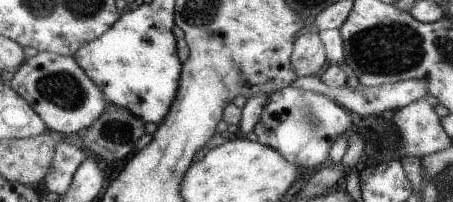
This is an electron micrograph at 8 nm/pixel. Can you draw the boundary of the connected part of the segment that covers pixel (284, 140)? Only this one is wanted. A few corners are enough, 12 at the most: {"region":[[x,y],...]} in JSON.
{"region":[[268,94],[253,131],[313,174],[352,119],[325,94]]}

